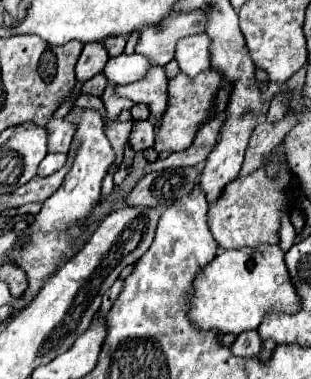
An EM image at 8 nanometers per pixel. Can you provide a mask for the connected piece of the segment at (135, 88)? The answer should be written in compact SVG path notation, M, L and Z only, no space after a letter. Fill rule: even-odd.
M154 66L148 76L136 84L118 86L116 92L134 102L144 102L150 108L150 120L158 126L168 108L168 78L162 66Z

